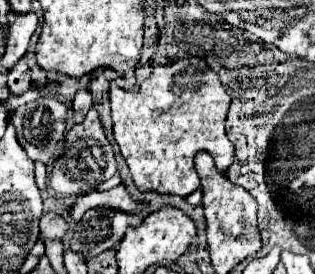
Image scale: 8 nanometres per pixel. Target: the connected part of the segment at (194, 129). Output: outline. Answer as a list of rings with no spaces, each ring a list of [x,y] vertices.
[[[181,57],[169,65],[155,65],[149,79],[141,83],[137,91],[125,91],[115,81],[109,89],[111,99],[111,119],[113,135],[119,149],[131,169],[133,181],[141,191],[159,191],[187,197],[199,187],[199,177],[193,167],[193,157],[197,151],[207,151],[215,159],[219,171],[225,171],[235,157],[235,147],[225,135],[225,117],[231,103],[227,87],[219,81],[219,75],[207,65],[203,57]]]

